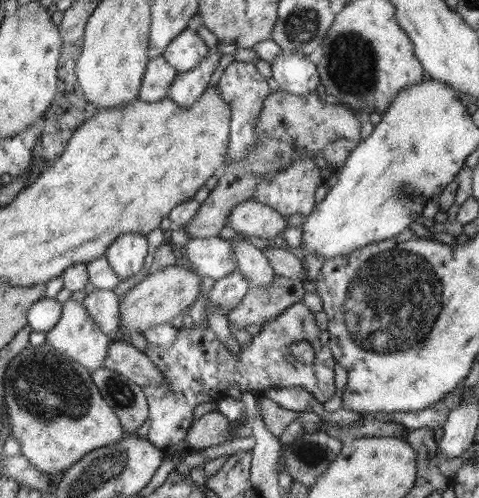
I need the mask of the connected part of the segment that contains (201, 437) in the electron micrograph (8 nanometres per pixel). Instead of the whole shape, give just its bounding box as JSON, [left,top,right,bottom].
[185,411,233,451]

